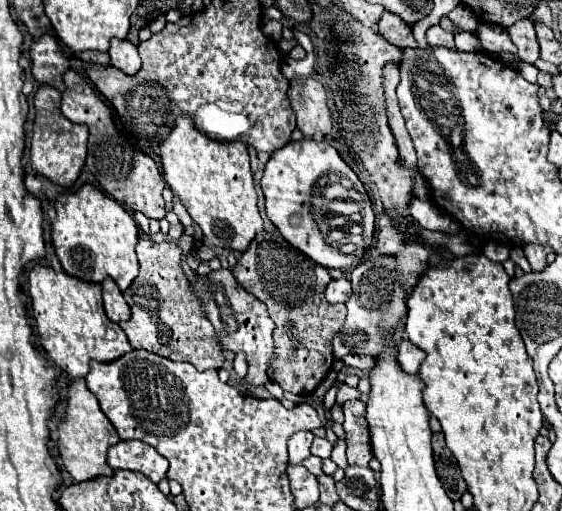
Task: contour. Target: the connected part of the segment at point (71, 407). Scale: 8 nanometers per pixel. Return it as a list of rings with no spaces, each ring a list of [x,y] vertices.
[[[75,379],[69,387],[69,403],[67,403],[67,417],[57,429],[59,433],[59,453],[63,459],[65,469],[71,473],[75,481],[89,481],[95,477],[111,477],[113,469],[107,465],[107,449],[119,443],[119,435],[111,421],[99,409],[95,395],[91,395],[85,387],[83,379]]]

